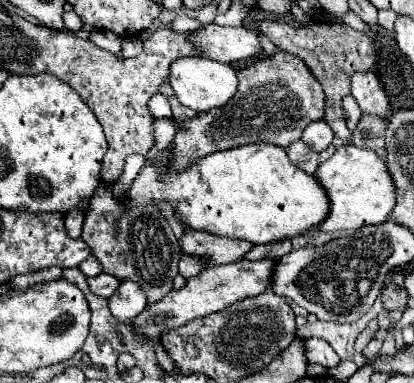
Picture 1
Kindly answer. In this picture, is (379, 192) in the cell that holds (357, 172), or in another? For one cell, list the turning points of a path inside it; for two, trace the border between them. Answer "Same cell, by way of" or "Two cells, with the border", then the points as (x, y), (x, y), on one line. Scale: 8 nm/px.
Same cell, by way of (367, 182)

